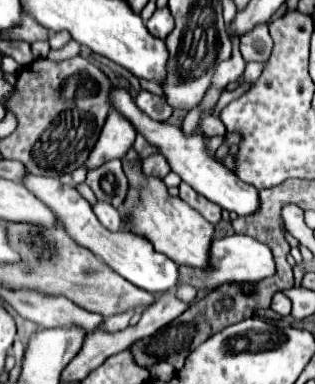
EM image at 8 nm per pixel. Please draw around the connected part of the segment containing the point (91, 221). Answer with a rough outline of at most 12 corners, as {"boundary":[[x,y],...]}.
{"boundary":[[27,173],[75,243],[153,295],[179,269],[139,235],[107,231],[73,185]]}

